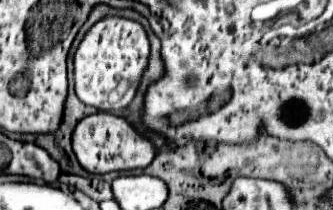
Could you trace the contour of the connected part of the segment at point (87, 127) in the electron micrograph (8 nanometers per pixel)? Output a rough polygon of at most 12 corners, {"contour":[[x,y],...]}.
{"contour":[[86,116],[72,144],[88,172],[146,168],[152,140],[124,116]]}

